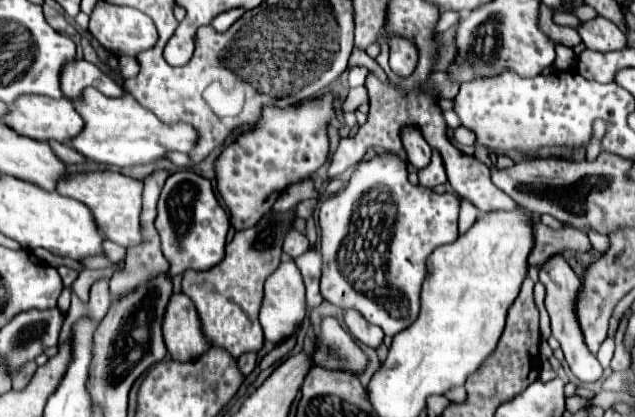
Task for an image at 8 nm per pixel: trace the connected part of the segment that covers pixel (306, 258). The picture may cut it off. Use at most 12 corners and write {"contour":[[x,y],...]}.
{"contour":[[321,252],[295,258],[307,286],[307,308],[319,306]]}

